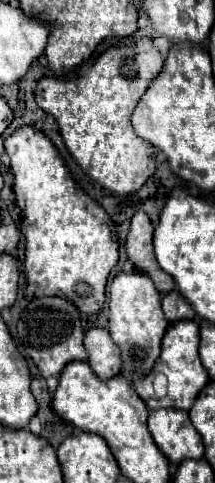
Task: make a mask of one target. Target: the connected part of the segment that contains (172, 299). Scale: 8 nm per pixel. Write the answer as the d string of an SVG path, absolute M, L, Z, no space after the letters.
M175 290L171 294L165 294L161 304L163 304L163 314L165 314L167 322L171 322L171 324L195 318L195 312L191 310L191 306L187 306L185 298L181 298L181 294L177 294Z

